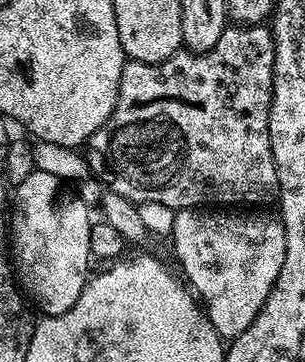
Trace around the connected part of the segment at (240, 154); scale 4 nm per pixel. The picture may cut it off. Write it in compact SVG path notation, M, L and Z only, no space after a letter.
M230 24L222 32L218 44L201 54L182 48L174 56L170 56L170 60L162 60L158 64L125 61L114 112L110 120L106 120L106 124L102 124L102 128L98 128L98 132L94 132L94 136L90 136L86 143L88 167L111 193L126 196L137 204L153 202L168 205L172 210L178 211L193 208L264 208L267 207L264 206L267 202L275 203L280 192L278 172L270 148L270 104L275 51L274 36L267 25Z

